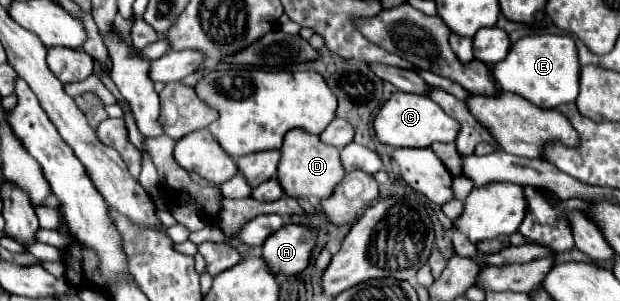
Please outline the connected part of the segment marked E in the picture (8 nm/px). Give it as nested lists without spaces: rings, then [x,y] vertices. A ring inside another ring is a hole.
[[[560,34],[524,36],[510,48],[508,56],[502,62],[494,64],[492,72],[500,90],[520,94],[522,98],[528,98],[528,102],[544,110],[570,104],[578,96],[578,76],[580,76],[578,50],[570,36]]]

